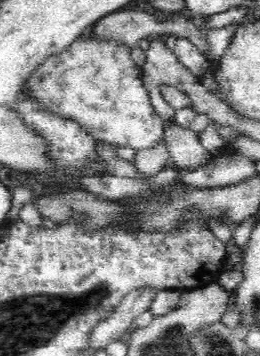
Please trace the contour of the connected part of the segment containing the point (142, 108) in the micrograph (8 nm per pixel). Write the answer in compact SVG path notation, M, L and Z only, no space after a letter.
M89 32L72 40L61 52L47 55L27 76L18 90L18 100L32 100L46 114L74 122L98 144L128 146L136 151L151 148L164 136L164 121L157 114L143 81L143 63L133 60L131 48L115 39L95 37Z

